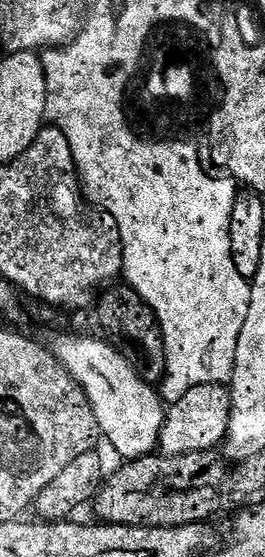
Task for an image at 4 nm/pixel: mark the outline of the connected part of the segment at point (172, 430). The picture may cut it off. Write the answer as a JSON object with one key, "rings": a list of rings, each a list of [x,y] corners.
{"rings":[[[203,384],[194,386],[177,404],[167,409],[168,417],[163,417],[158,428],[158,448],[163,455],[177,456],[186,452],[204,454],[207,448],[225,443],[230,414],[232,413],[232,394],[224,384]]]}

